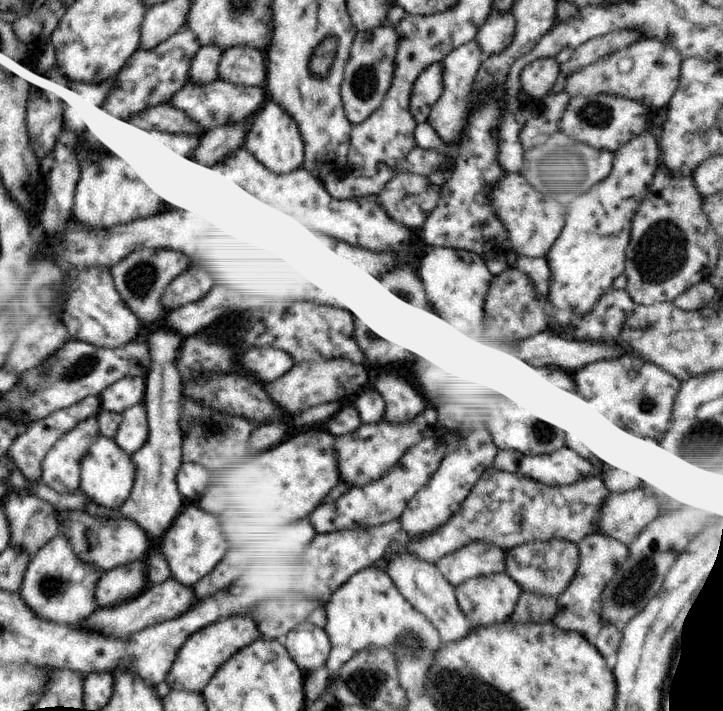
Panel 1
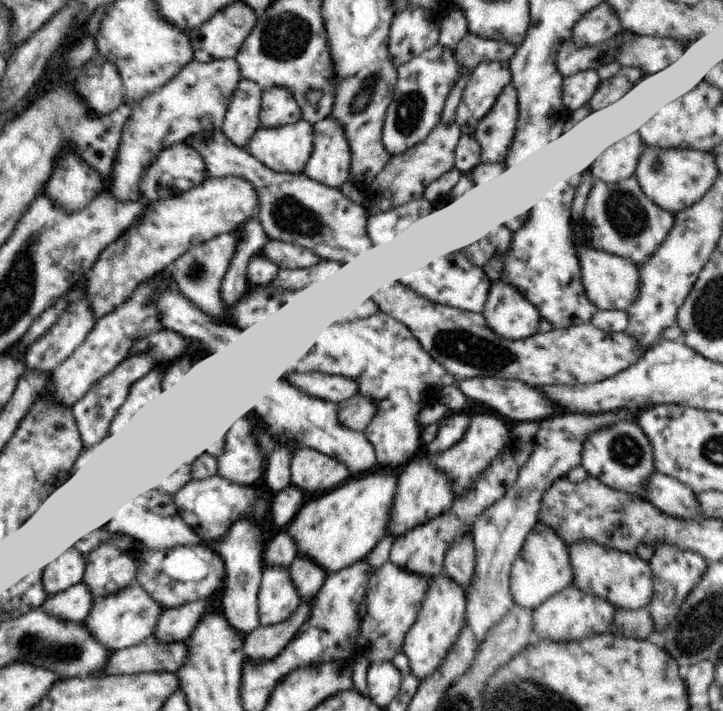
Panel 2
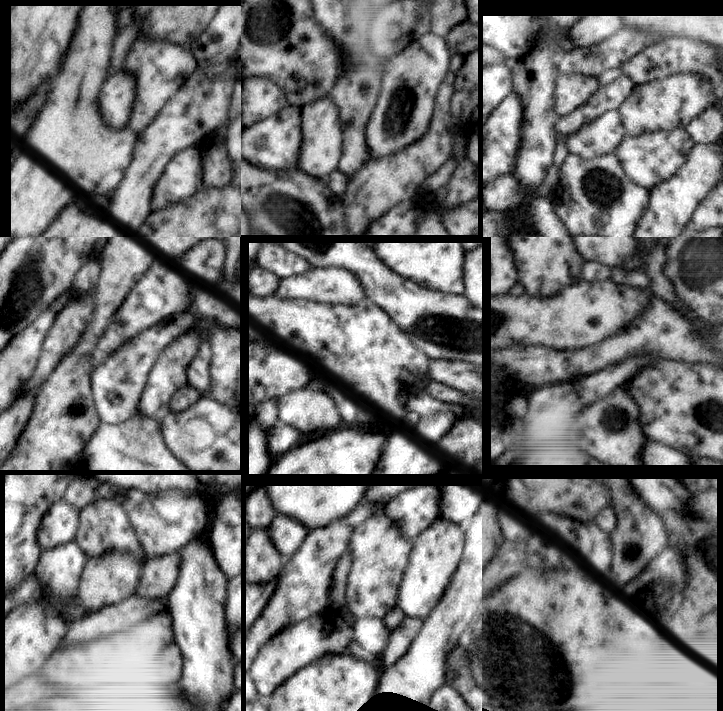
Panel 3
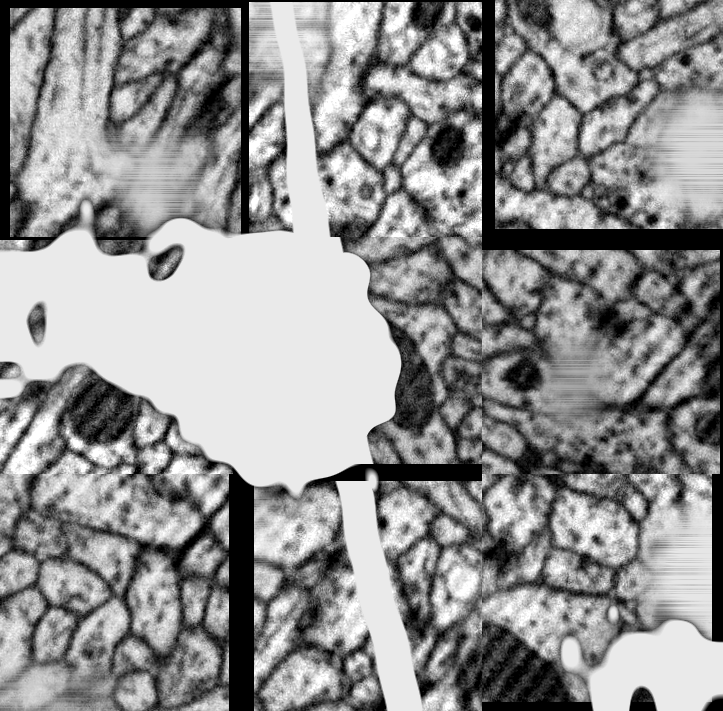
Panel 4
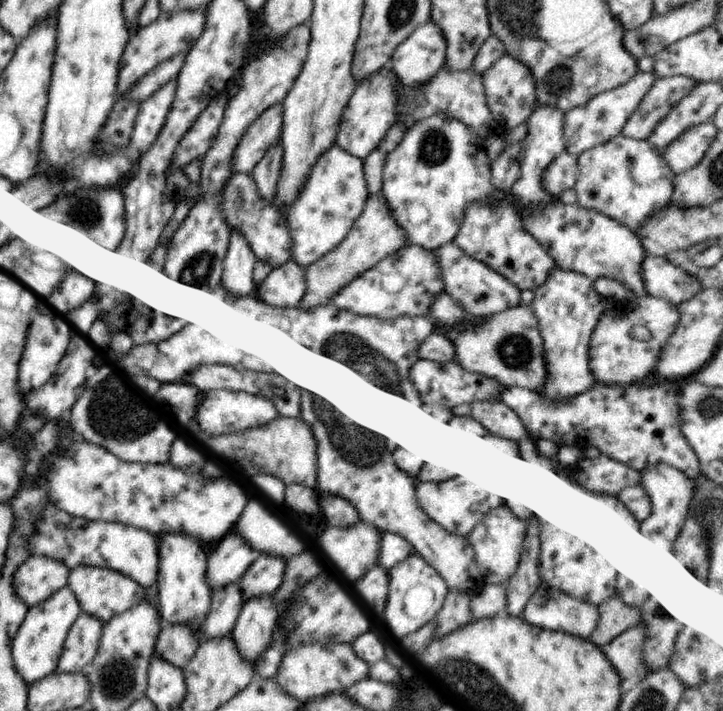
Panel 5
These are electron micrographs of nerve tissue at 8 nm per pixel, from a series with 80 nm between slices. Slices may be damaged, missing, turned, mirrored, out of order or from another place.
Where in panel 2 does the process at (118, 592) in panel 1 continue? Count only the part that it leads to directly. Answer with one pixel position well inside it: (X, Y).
(176, 623)

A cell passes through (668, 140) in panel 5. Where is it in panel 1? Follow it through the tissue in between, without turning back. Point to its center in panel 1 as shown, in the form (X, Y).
(648, 72)

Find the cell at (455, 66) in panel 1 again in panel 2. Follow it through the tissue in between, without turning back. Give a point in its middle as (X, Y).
(495, 133)

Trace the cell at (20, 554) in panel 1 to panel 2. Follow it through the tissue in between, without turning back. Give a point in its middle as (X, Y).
(73, 605)

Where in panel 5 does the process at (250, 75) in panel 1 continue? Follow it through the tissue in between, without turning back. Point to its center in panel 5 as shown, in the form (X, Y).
(265, 133)

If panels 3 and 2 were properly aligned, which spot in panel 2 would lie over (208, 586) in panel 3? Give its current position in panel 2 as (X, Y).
(220, 642)

